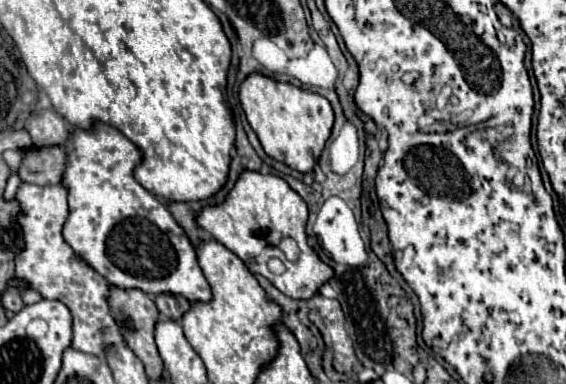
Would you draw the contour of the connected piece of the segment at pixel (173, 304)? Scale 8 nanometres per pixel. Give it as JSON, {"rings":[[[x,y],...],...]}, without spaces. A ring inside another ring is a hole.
{"rings":[[[156,296],[154,298],[158,310],[160,310],[160,318],[162,320],[174,320],[180,322],[182,316],[190,310],[190,302],[186,302],[186,298],[178,298],[178,296]]]}

